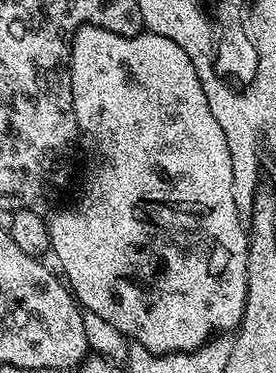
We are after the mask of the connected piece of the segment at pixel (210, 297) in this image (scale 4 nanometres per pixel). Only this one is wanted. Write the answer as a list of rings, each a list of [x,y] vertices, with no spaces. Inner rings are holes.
[[[82,23],[73,34],[67,66],[69,94],[73,115],[77,118],[77,130],[80,138],[85,138],[85,147],[93,151],[93,156],[89,159],[85,192],[82,193],[77,207],[55,212],[48,224],[53,242],[52,254],[57,254],[57,259],[65,270],[64,278],[78,304],[85,311],[99,313],[103,321],[111,321],[111,325],[115,325],[115,329],[119,329],[122,335],[141,343],[148,351],[156,351],[159,355],[196,351],[213,339],[215,333],[224,332],[221,331],[224,327],[240,327],[242,319],[245,318],[247,293],[247,265],[242,261],[242,255],[249,252],[249,236],[231,193],[231,153],[227,149],[227,137],[223,137],[219,121],[211,117],[211,105],[207,105],[207,97],[203,97],[203,85],[195,73],[195,65],[191,65],[191,57],[187,57],[187,53],[183,53],[183,49],[175,45],[175,41],[162,35],[120,35],[106,27],[96,27],[94,23]]]

